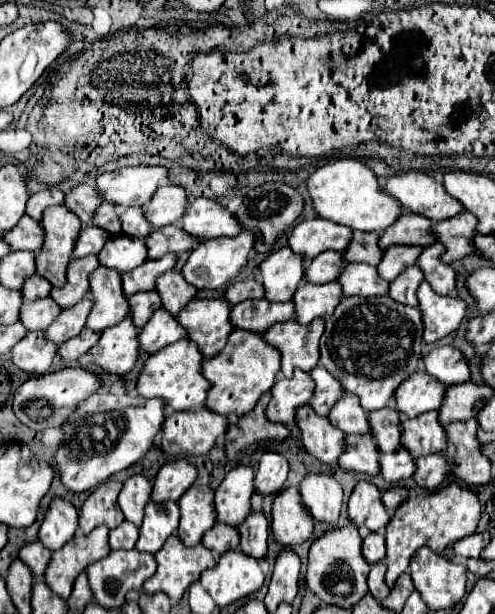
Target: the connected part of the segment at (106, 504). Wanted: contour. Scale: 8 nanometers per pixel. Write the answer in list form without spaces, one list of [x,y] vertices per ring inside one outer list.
[[[108,480],[88,496],[88,500],[84,502],[80,510],[82,512],[80,514],[82,534],[90,534],[100,524],[106,524],[112,530],[124,522],[124,514],[118,506],[120,490],[122,490],[120,482]]]

